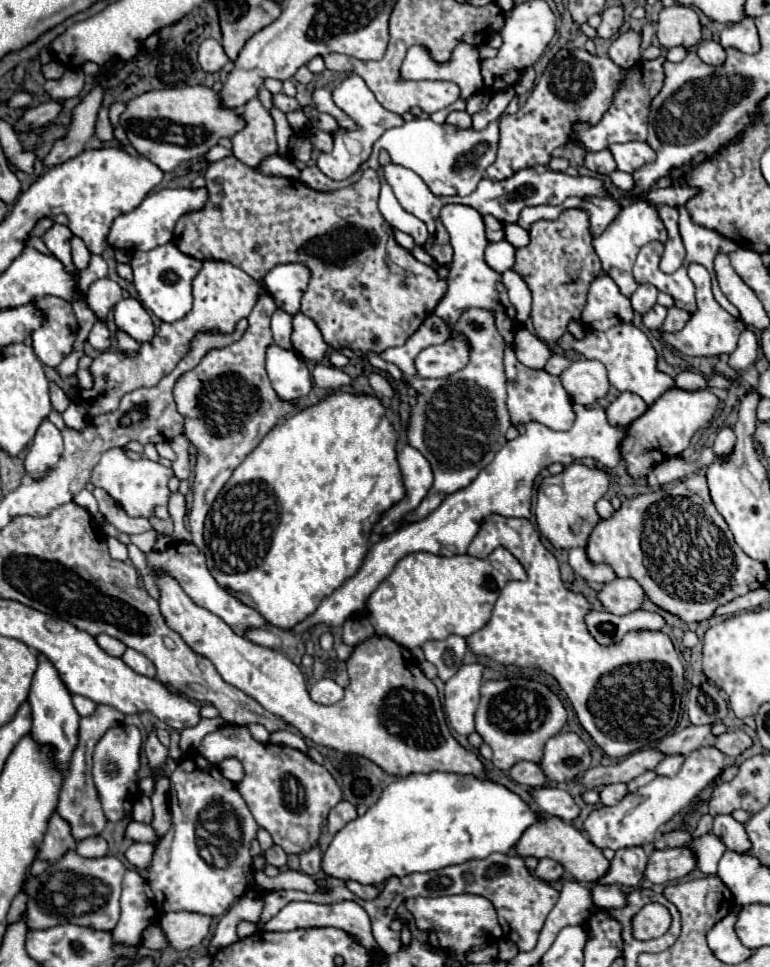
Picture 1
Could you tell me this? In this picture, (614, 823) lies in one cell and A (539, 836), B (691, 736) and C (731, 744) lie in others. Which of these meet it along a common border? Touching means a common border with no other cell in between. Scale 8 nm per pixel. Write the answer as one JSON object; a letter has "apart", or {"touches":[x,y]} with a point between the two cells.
{"A":{"touches":[591,840]},"B":{"touches":[695,749]},"C":{"touches":[719,750]}}

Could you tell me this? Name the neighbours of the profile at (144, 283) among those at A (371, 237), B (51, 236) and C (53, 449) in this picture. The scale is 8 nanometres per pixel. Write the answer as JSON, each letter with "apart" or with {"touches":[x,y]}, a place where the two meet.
{"A":{"touches":[185,253]},"B":"apart","C":"apart"}

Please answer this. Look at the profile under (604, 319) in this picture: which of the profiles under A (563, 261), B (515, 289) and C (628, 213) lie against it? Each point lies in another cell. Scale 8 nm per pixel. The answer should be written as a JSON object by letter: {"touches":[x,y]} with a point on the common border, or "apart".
{"A":{"touches":[588,292]},"B":"apart","C":{"touches":[616,284]}}

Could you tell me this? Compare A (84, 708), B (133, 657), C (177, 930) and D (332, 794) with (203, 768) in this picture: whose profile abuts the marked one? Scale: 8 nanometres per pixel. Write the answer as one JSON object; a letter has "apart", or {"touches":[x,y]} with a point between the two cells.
{"A":"apart","B":"apart","C":{"touches":[189,910]},"D":{"touches":[247,806]}}

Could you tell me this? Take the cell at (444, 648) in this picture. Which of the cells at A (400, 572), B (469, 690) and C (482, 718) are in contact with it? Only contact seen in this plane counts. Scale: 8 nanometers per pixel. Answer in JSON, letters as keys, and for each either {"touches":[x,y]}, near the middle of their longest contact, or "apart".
{"A":{"touches":[443,639]},"B":{"touches":[454,674]},"C":"apart"}

